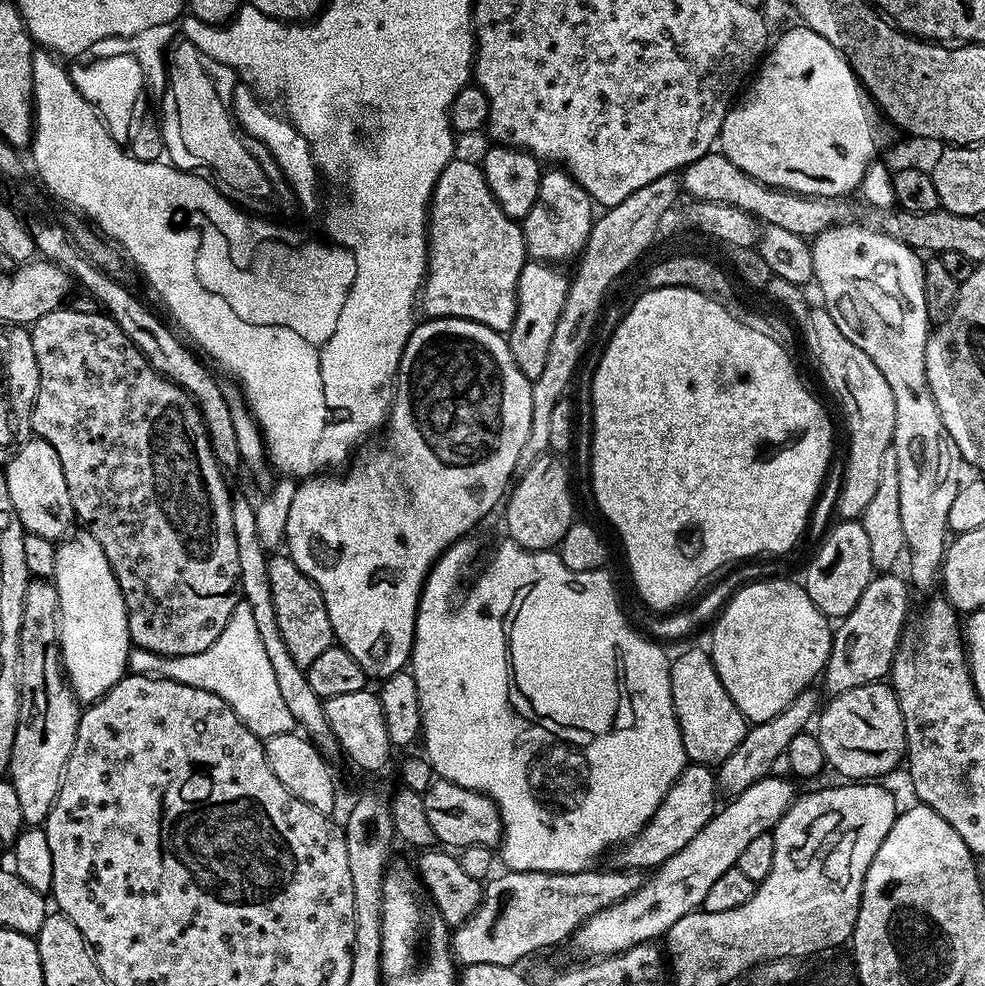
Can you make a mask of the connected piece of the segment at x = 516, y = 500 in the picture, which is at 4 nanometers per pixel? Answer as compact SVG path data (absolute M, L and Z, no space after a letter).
M556 454L539 456L530 467L519 473L518 479L507 493L506 507L503 509L504 520L508 523L507 535L523 548L555 549L568 527L574 522L572 492L568 489L568 472L560 460L563 459Z

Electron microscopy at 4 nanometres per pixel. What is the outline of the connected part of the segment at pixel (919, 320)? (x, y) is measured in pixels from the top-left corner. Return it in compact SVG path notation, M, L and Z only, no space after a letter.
M849 222L835 224L818 234L812 241L814 258L815 287L820 287L822 306L834 318L834 323L862 354L866 354L882 370L882 378L894 390L894 438L891 455L898 462L898 503L902 505L902 534L907 548L907 579L911 587L920 592L928 592L938 582L944 563L944 550L950 543L948 515L962 483L960 468L962 461L942 414L934 402L934 394L926 382L926 342L930 331L930 319L923 290L925 261L916 249L890 238L879 227L867 228L864 224Z

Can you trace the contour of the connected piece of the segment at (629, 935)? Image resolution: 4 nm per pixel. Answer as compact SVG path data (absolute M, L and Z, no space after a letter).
M776 775L763 776L761 780L754 782L754 786L746 786L746 790L735 793L729 799L732 801L725 808L723 805L717 810L713 814L712 820L706 822L706 826L702 826L702 830L698 830L698 834L694 834L694 838L690 838L690 842L686 842L686 846L682 846L682 850L678 850L678 854L674 854L674 858L666 858L666 862L649 875L652 877L649 880L647 877L641 883L637 892L630 894L622 902L594 914L577 932L573 932L570 944L573 944L584 955L581 957L607 958L630 950L639 944L659 941L659 936L660 939L667 937L670 926L674 926L674 922L678 922L678 918L697 911L703 905L710 886L714 886L714 882L718 882L718 878L722 878L722 874L726 874L726 870L736 866L742 850L748 843L752 839L758 838L758 834L771 832L782 818L782 814L786 814L786 810L792 805L794 791L792 792L791 782L793 783L793 781L791 779L783 780L782 777Z

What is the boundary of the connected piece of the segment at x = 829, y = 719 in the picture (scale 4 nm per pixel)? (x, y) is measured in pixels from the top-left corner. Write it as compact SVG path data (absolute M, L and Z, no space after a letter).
M884 682L858 686L841 696L831 697L819 713L814 734L820 739L827 767L833 768L848 782L872 782L884 778L880 776L894 771L899 764L901 767L908 746L896 692Z

